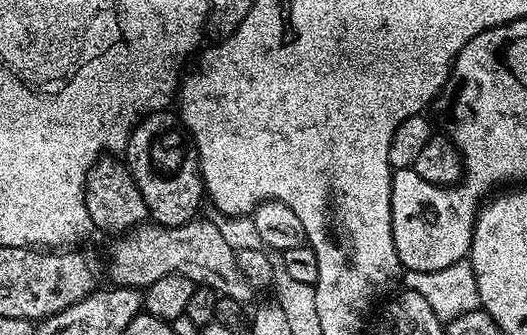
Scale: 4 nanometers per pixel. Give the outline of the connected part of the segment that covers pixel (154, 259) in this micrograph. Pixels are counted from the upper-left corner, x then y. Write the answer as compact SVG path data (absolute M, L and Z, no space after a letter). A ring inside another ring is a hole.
M194 218L188 224L164 228L156 222L146 222L122 235L113 248L109 272L117 286L144 290L159 278L179 274L194 285L214 288L218 296L235 298L243 306L255 296L255 289L243 278L237 265L237 252L219 234L212 219Z

